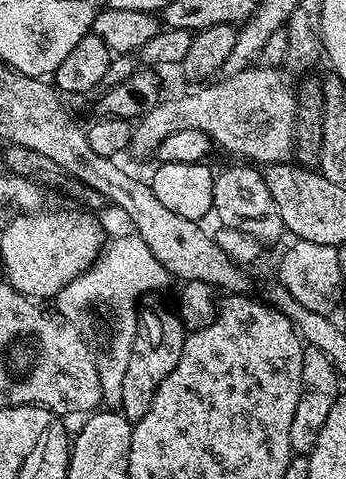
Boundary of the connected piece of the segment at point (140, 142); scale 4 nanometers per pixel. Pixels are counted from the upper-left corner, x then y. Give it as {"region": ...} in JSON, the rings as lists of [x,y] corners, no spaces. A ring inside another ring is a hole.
{"region":[[[250,67],[244,73],[222,79],[198,88],[201,89],[198,93],[158,101],[155,108],[144,113],[133,125],[129,149],[141,157],[148,153],[150,156],[156,154],[167,135],[194,129],[208,133],[216,148],[218,145],[234,153],[237,156],[234,158],[261,167],[288,162],[295,153],[293,136],[297,126],[297,95],[294,86],[289,86],[290,78],[277,67]]]}

